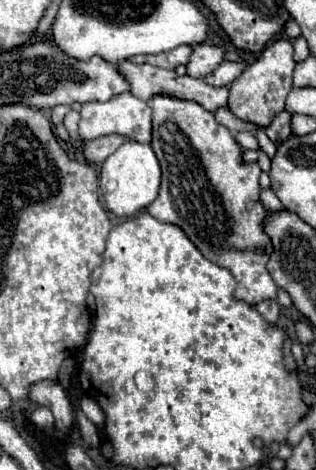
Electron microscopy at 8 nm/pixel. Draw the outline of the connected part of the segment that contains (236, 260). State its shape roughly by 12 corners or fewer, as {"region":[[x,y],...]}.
{"region":[[154,96],[146,208],[276,298],[260,168],[214,114]]}

